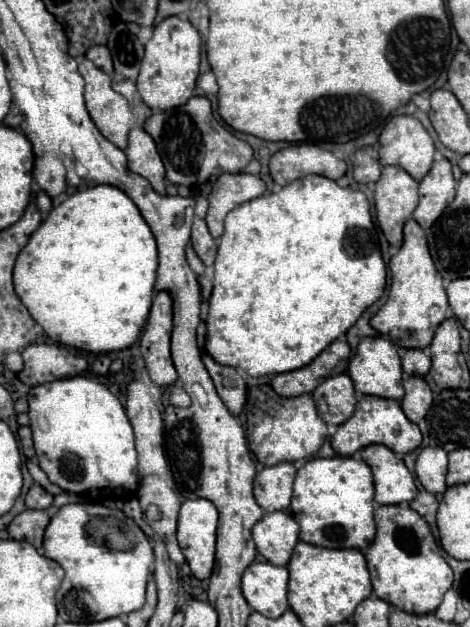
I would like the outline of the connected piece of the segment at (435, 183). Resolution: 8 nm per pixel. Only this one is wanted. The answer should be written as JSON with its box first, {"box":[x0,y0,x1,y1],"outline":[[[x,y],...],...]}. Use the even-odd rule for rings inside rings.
{"box":[412,158,454,228],"outline":[[[438,158],[432,164],[430,172],[420,180],[418,192],[420,200],[412,216],[422,228],[430,228],[446,204],[454,198],[454,178],[446,158]]]}

